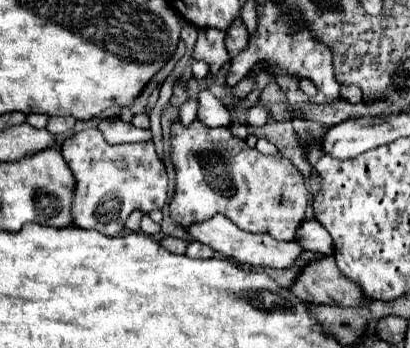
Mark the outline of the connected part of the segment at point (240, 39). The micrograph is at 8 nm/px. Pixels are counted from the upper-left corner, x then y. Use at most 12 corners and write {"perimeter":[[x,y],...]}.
{"perimeter":[[235,19],[227,29],[227,51],[235,57],[247,47],[245,23]]}

